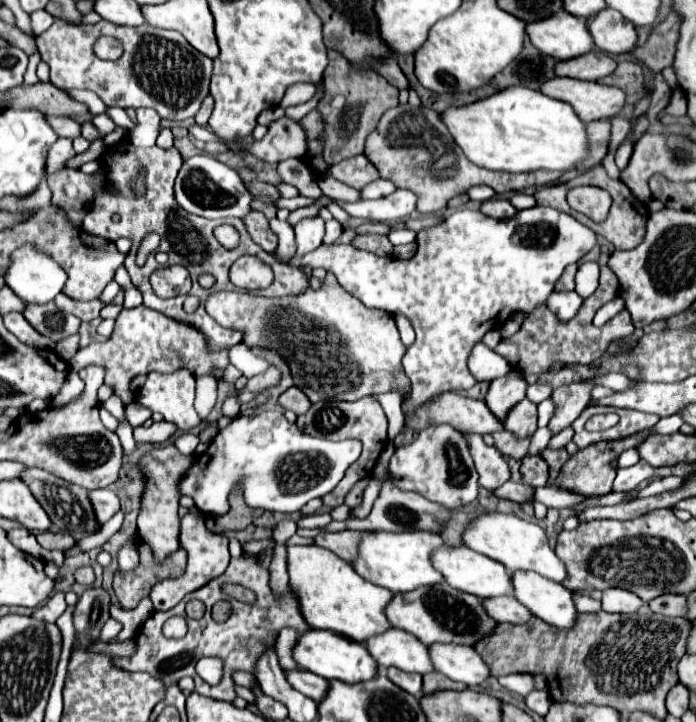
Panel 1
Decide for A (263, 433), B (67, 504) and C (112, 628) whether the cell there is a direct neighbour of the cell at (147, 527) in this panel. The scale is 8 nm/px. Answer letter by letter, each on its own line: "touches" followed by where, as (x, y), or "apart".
A: touches (185, 476)
B: apart
C: apart

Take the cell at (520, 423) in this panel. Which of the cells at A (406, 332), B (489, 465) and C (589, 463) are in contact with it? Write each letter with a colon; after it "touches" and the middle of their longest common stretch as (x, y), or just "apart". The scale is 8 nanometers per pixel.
A: apart
B: apart
C: apart

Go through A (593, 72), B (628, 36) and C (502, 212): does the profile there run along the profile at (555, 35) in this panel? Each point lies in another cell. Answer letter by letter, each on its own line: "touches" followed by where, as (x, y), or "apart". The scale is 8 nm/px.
A: touches (577, 56)
B: touches (590, 34)
C: apart

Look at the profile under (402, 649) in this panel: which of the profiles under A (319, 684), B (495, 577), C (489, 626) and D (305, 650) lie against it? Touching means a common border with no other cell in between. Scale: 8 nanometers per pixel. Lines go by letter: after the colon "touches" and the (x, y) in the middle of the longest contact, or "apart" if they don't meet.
A: apart
B: apart
C: touches (411, 634)
D: touches (372, 657)

